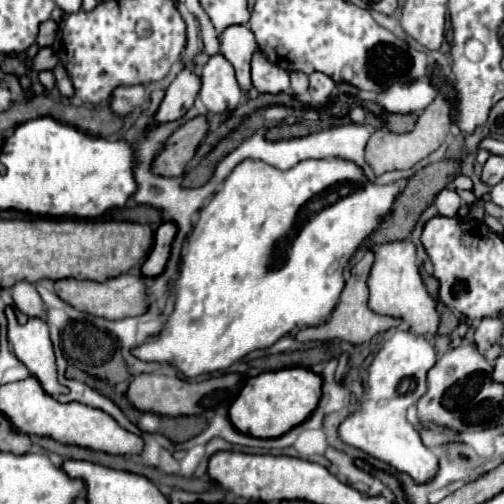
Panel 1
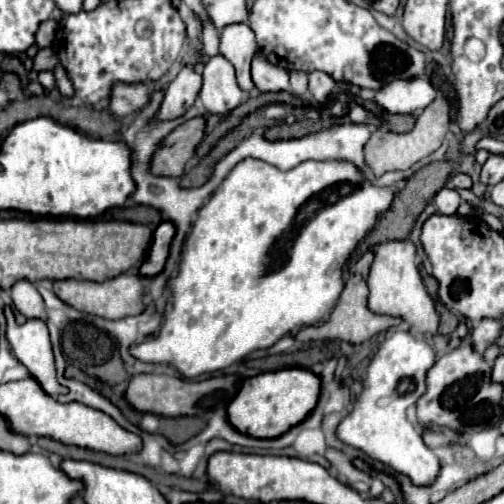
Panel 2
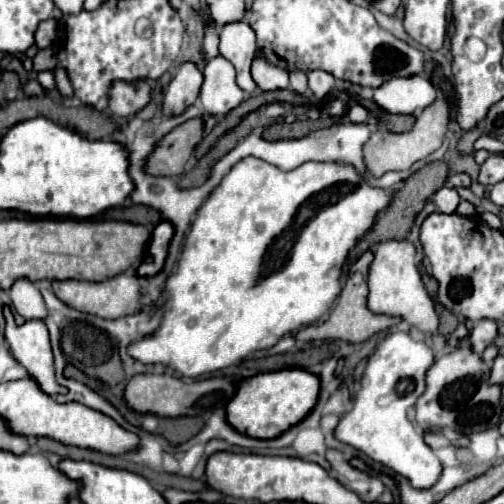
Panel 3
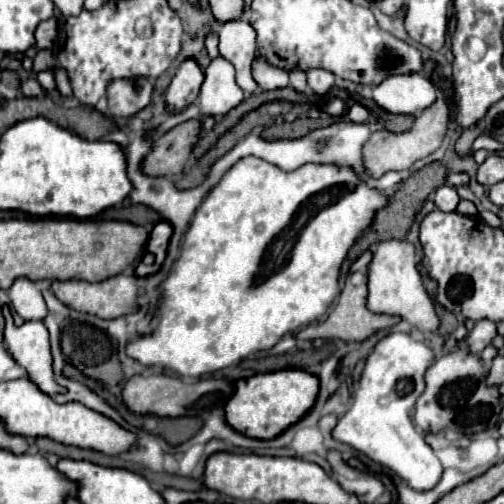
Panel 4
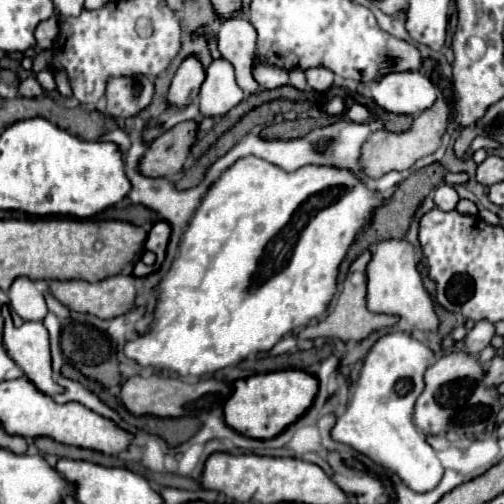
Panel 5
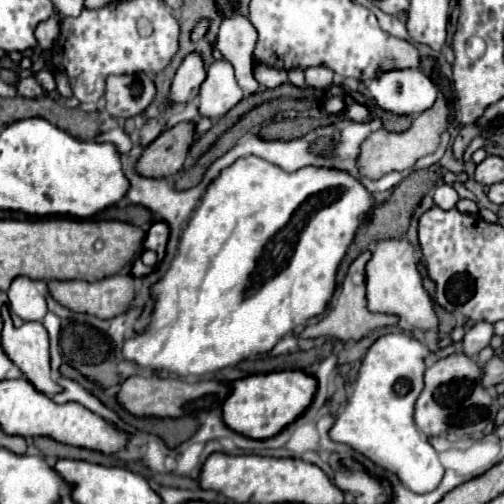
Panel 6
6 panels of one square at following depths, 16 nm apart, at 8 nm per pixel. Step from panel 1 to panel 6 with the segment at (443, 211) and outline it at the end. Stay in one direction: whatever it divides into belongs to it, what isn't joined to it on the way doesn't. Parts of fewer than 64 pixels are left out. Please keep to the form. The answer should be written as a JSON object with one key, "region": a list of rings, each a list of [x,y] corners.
{"region":[[[440,184],[440,186],[436,186],[432,198],[434,198],[434,204],[440,206],[440,208],[444,208],[444,210],[454,208],[456,202],[458,202],[458,194],[456,194],[456,190],[454,190],[452,186],[448,186],[448,184]]]}

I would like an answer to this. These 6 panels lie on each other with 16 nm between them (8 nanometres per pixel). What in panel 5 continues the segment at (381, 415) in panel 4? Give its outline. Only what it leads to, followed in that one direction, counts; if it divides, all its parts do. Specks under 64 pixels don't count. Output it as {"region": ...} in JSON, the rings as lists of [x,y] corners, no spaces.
{"region":[[[392,332],[380,338],[364,360],[346,412],[338,416],[332,428],[334,440],[352,446],[376,464],[392,470],[414,492],[436,488],[444,474],[434,448],[426,442],[426,434],[420,434],[412,422],[412,410],[424,390],[424,372],[432,358],[434,352],[406,332]]]}

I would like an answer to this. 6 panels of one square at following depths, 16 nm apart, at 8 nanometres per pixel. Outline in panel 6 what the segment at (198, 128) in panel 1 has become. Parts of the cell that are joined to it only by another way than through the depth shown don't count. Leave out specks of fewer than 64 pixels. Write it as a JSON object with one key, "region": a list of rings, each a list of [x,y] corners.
{"region":[[[182,122],[170,130],[164,130],[142,154],[138,174],[148,178],[166,178],[168,174],[178,174],[194,142],[194,130],[194,122]]]}

